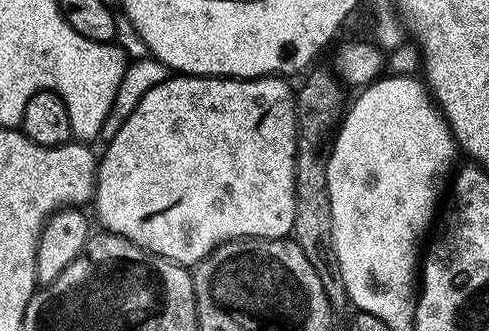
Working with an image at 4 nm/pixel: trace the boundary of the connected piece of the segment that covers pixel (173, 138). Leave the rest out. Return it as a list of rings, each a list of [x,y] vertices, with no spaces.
[[[173,75],[168,80],[151,87],[138,106],[127,116],[119,133],[104,146],[97,167],[97,188],[91,198],[91,206],[97,212],[101,225],[134,241],[138,250],[153,253],[166,262],[178,261],[181,265],[196,266],[205,260],[218,245],[227,241],[239,241],[242,237],[284,237],[293,231],[296,197],[296,143],[297,117],[295,89],[289,86],[284,76],[272,77],[199,77],[196,75]]]

